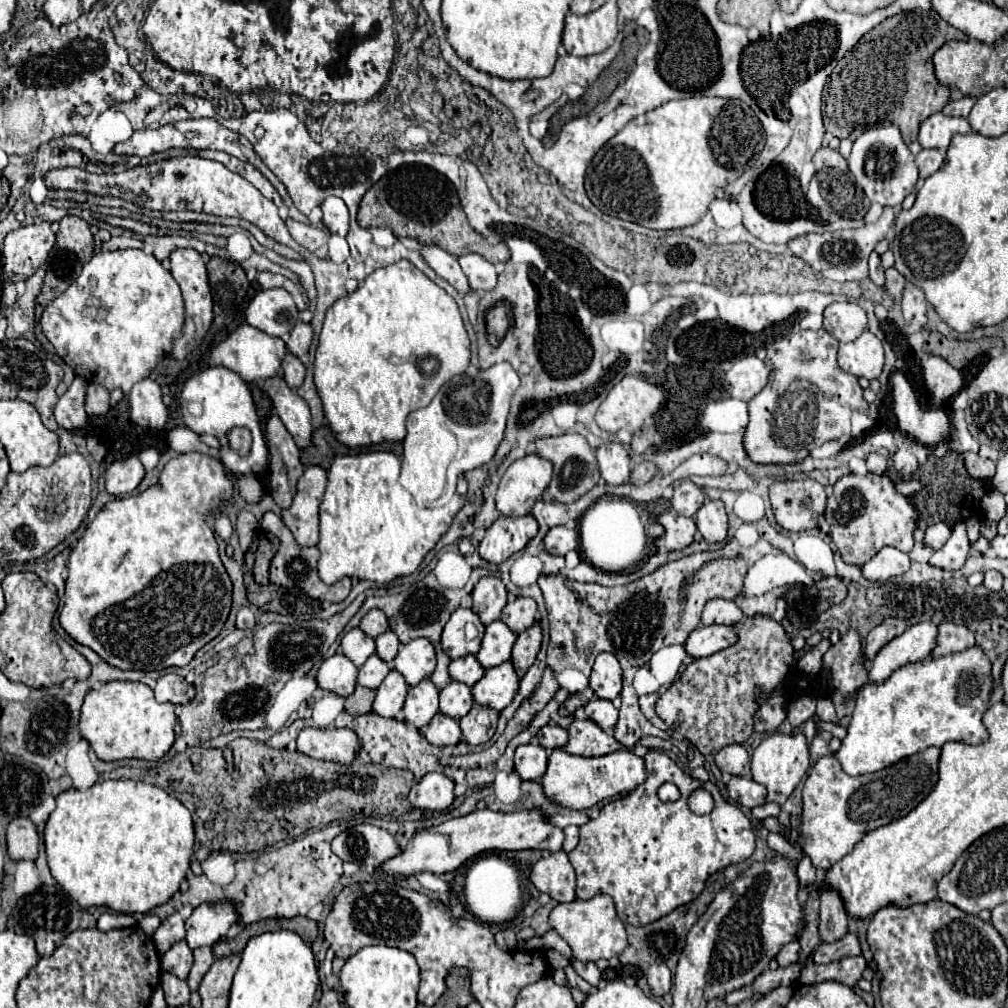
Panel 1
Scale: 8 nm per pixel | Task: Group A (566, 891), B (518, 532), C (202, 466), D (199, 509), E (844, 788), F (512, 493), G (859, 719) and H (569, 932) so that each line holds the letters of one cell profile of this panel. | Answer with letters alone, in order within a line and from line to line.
A
B
C D
E
F
G
H

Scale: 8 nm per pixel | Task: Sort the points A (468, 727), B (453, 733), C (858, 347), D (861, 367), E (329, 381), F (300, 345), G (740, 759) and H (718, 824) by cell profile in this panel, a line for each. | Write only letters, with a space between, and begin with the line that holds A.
A
B
C D
E
F
G
H

